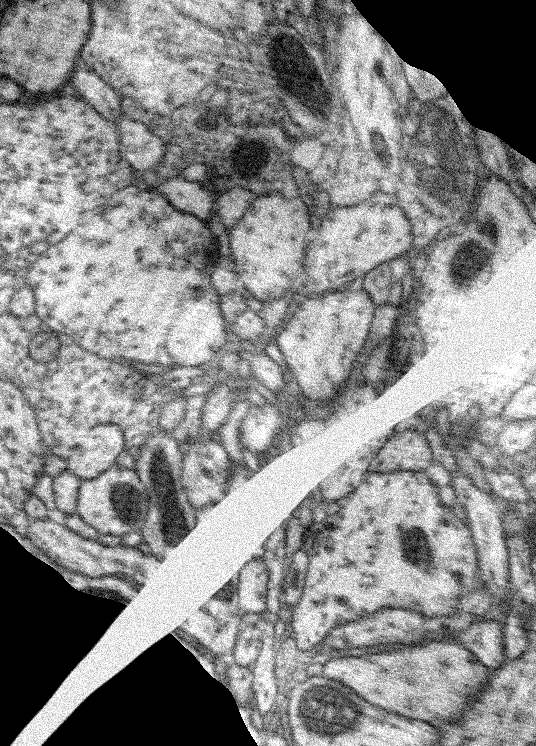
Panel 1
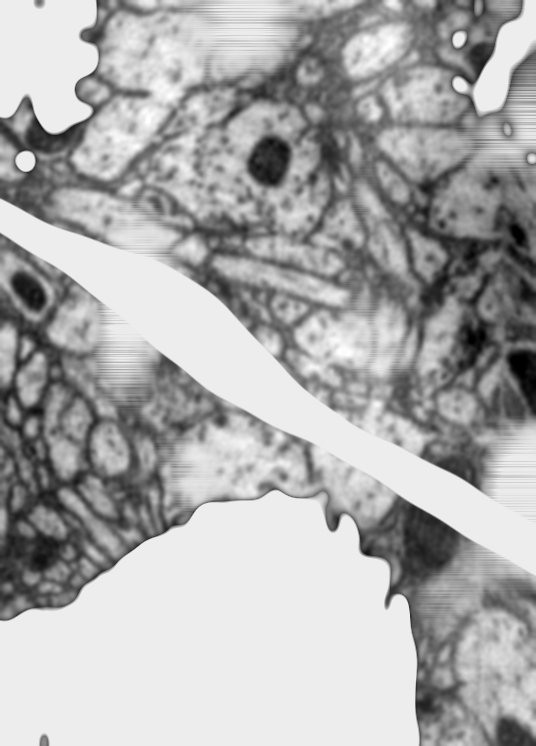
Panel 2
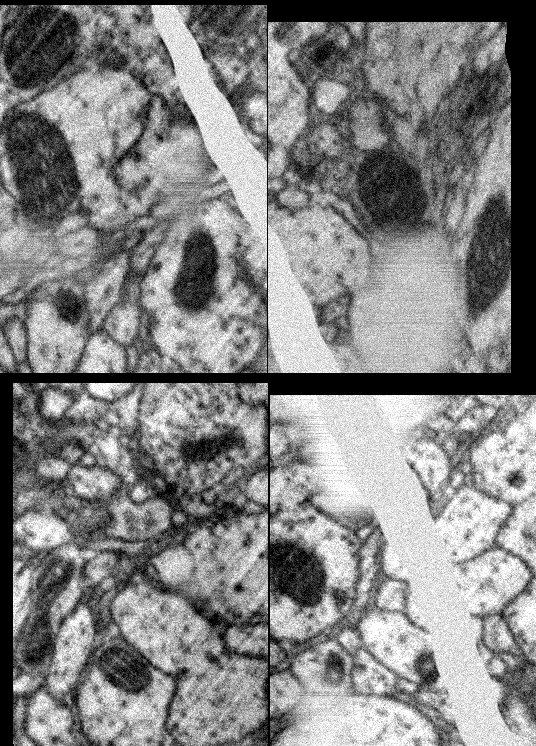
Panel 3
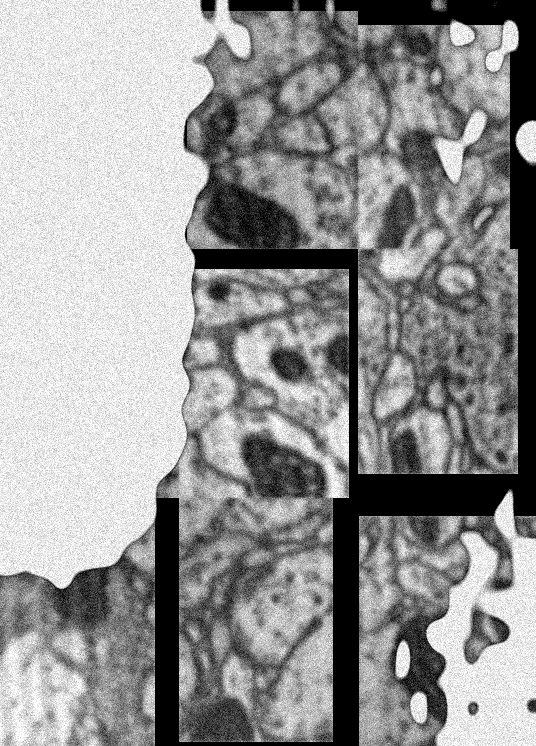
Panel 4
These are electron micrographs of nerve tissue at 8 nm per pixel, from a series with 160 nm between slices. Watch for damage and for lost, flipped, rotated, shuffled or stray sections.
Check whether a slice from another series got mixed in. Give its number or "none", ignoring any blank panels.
none

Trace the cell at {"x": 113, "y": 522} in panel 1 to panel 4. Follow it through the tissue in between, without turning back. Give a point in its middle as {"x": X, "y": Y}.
{"x": 419, "y": 454}

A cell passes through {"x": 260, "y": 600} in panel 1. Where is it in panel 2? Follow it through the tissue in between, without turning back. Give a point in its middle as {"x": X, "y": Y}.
{"x": 78, "y": 325}

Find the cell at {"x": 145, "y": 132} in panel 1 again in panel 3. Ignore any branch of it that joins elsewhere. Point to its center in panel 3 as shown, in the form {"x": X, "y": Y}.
{"x": 279, "y": 98}

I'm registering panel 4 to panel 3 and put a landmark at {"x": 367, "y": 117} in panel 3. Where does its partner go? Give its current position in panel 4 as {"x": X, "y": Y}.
{"x": 86, "y": 642}

